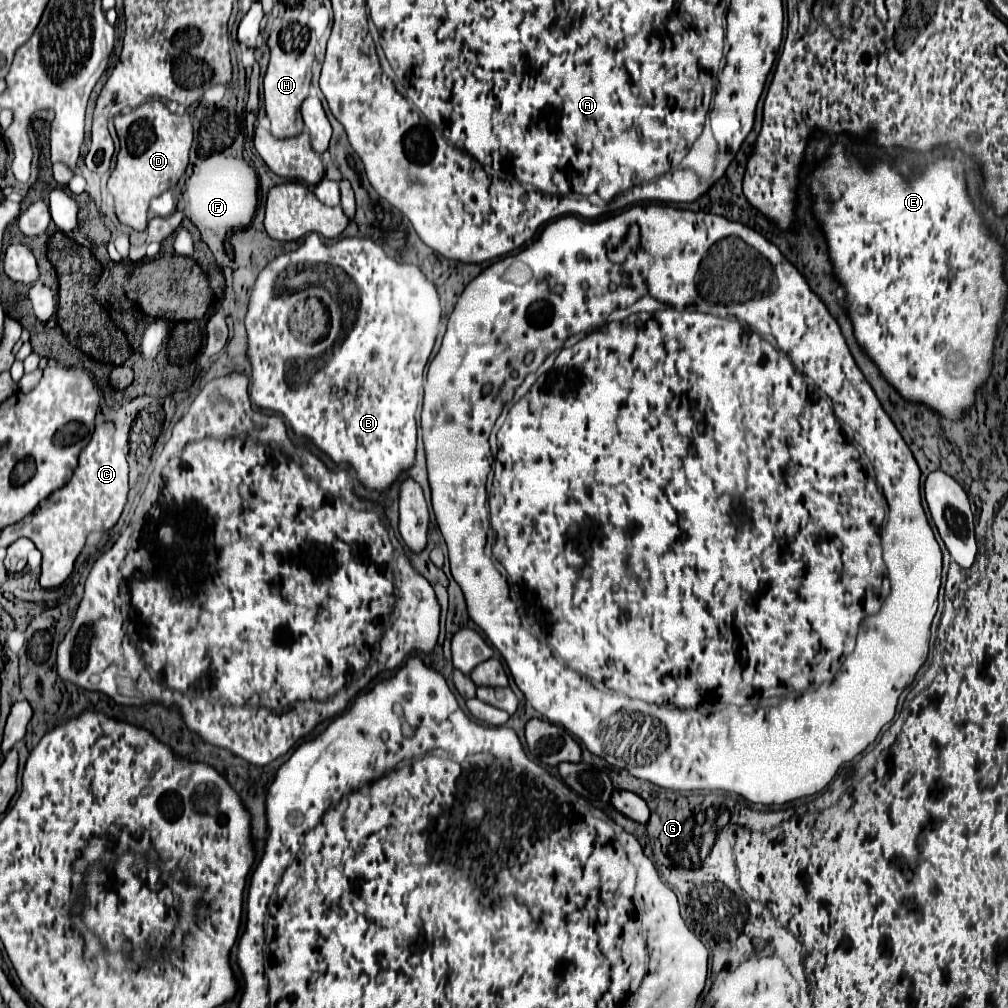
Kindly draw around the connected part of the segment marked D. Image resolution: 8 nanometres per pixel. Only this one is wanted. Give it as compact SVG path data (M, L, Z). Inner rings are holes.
M152 100L140 108L116 116L114 128L120 138L120 152L116 166L108 178L108 192L114 196L118 220L142 232L148 226L150 200L172 188L188 166L188 152L192 146L192 120L188 114L174 114L162 102Z

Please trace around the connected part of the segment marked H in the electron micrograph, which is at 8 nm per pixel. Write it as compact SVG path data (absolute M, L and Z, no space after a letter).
M302 6L282 8L270 30L270 38L268 38L270 64L264 74L264 108L272 124L270 130L276 138L296 136L304 128L300 106L302 106L302 100L306 100L308 96L308 86L312 78L310 66L314 62L312 30L308 26L308 16L310 16L310 10Z

